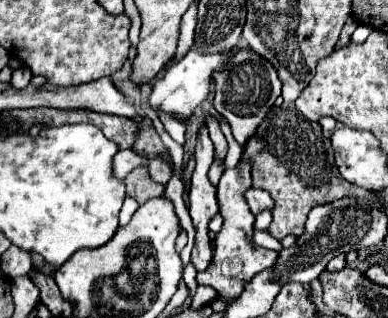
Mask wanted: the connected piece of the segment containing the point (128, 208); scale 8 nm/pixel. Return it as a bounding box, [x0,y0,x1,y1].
[119,197,135,225]

